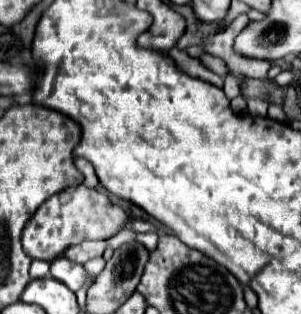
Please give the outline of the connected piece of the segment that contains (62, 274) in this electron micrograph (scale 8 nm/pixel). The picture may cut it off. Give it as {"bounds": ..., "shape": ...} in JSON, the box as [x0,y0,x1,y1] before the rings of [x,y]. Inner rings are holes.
{"bounds":[51,258,85,292],"shape":[[[57,258],[51,262],[51,274],[55,280],[63,282],[67,288],[71,288],[73,292],[81,288],[81,284],[85,282],[85,270],[81,264],[71,262],[67,258]]]}

